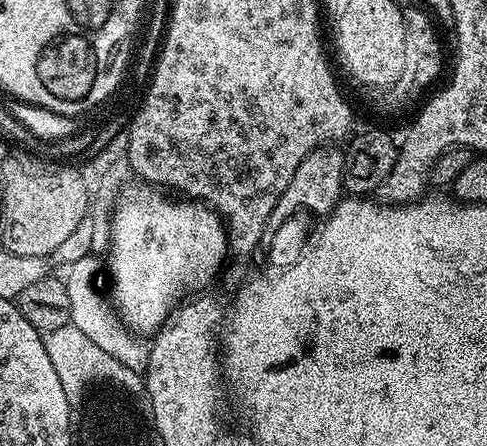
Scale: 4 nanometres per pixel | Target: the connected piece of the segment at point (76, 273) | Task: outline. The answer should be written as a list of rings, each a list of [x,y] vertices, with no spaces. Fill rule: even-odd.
[[[88,254],[69,264],[68,275],[64,277],[67,294],[70,300],[69,324],[78,327],[92,345],[108,352],[118,363],[123,363],[130,370],[144,374],[148,370],[148,345],[137,337],[124,323],[111,306],[111,302],[96,289],[96,277],[102,271],[102,261],[97,254]]]

